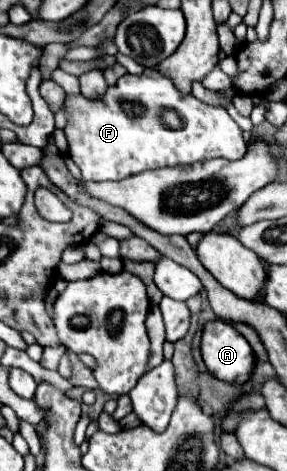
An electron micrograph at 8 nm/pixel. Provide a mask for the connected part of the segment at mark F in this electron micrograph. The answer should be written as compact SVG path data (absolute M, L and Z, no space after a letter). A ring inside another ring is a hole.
M145 69L141 75L123 75L113 87L107 87L105 95L91 101L79 95L67 95L65 99L65 115L67 125L63 129L73 163L81 169L85 181L121 181L129 175L141 173L145 169L157 169L157 167L173 167L173 165L189 165L203 159L223 157L229 161L241 159L247 153L247 143L243 139L243 131L235 125L235 121L229 117L225 107L207 105L199 101L193 95L183 95L177 91L173 81L169 77ZM165 109L175 109L181 119L183 127L173 131L161 123L161 115Z

